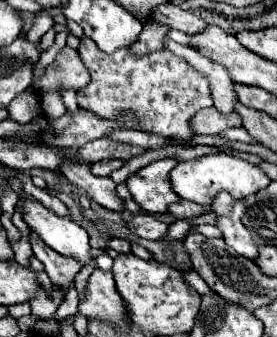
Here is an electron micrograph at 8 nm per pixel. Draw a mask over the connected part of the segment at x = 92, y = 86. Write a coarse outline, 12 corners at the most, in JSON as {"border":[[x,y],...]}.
{"border":[[86,36],[92,76],[80,108],[106,120],[132,112],[146,134],[196,136],[210,80],[168,48],[104,54]]}

